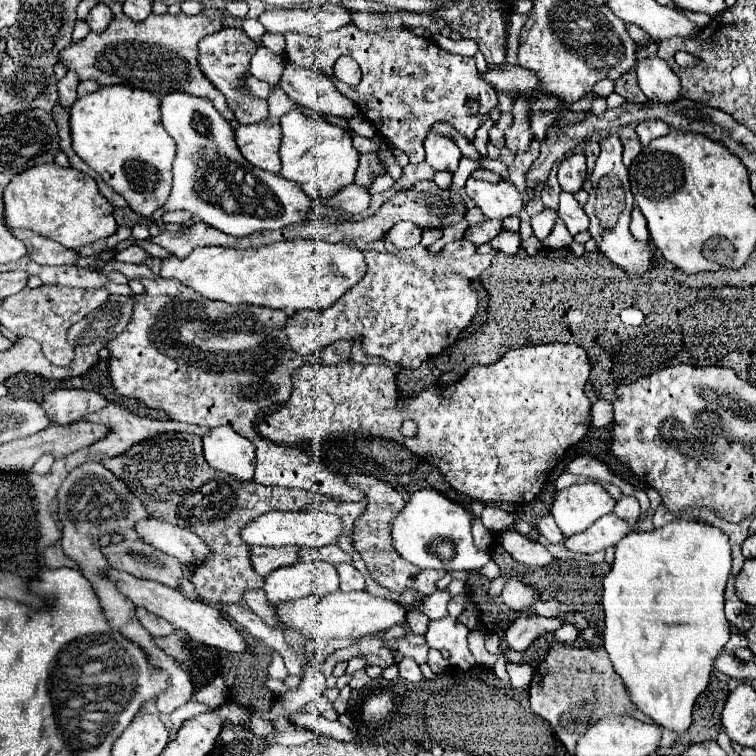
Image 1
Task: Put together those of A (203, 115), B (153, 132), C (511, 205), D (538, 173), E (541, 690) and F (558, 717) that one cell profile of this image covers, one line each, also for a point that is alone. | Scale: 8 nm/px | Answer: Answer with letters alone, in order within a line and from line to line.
A
B
C
D
E F

